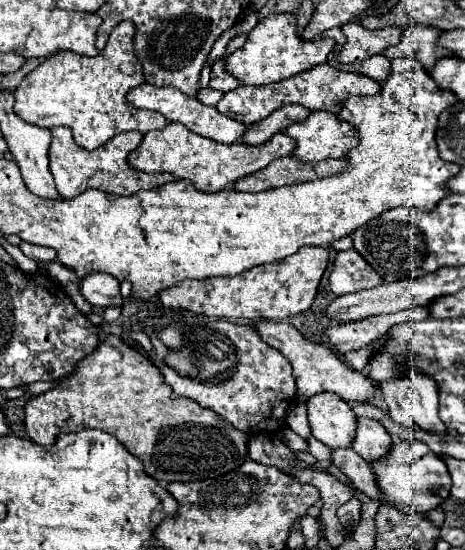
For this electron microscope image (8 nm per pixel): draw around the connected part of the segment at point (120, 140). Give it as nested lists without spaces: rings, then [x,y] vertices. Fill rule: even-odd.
[[[56,127],[50,129],[52,131],[52,143],[50,143],[50,151],[48,151],[48,159],[50,159],[50,173],[56,181],[56,189],[60,191],[60,195],[64,199],[72,199],[76,195],[80,195],[86,189],[98,189],[104,193],[112,193],[112,195],[134,195],[138,191],[146,191],[146,189],[156,189],[164,183],[174,181],[176,177],[172,177],[170,173],[158,173],[158,175],[148,175],[142,171],[132,169],[126,163],[126,157],[132,149],[136,149],[142,141],[142,135],[138,131],[128,131],[128,133],[120,133],[116,135],[112,141],[104,143],[102,147],[94,149],[94,151],[86,151],[82,147],[78,147],[72,139],[72,131],[68,127]]]

